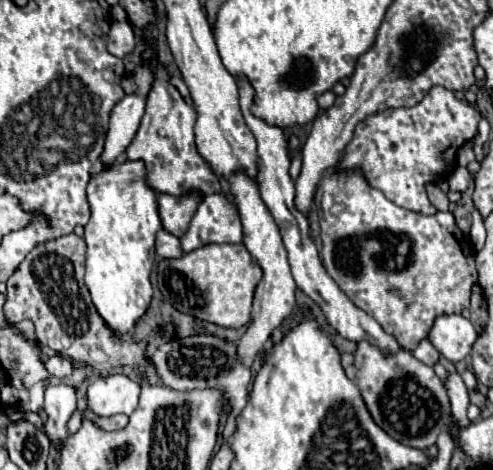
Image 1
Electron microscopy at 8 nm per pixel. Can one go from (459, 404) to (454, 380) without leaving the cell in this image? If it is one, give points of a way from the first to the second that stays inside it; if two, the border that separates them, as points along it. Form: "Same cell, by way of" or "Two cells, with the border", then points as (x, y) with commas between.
Same cell, by way of (461, 392)

